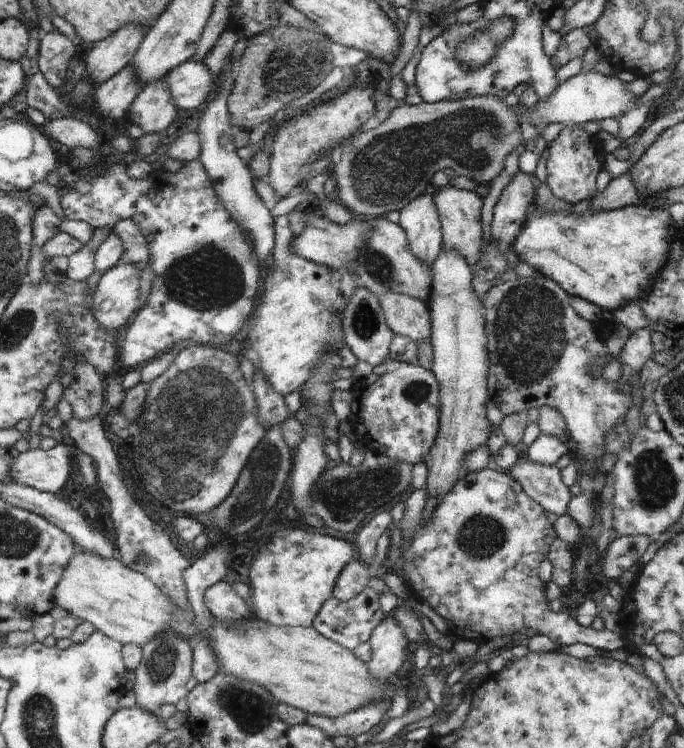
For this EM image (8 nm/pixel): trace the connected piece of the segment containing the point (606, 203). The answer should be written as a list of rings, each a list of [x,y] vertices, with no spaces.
[[[626,172],[626,174],[612,179],[608,188],[604,192],[598,193],[591,203],[591,208],[588,211],[617,210],[624,206],[641,204],[642,202],[630,174]]]

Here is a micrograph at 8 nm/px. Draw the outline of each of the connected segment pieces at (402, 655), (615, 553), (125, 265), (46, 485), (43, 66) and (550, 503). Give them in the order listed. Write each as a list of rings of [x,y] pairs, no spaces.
[[[386,614],[384,620],[372,632],[369,641],[372,655],[370,662],[366,662],[366,668],[370,676],[380,682],[395,680],[407,658],[408,643],[409,640],[393,614]]]
[[[643,535],[617,537],[609,544],[601,574],[610,580],[618,580],[632,566],[639,566],[639,560],[651,541]]]
[[[123,260],[105,272],[92,296],[92,318],[108,334],[115,334],[134,317],[140,300],[140,277],[143,272],[129,260]]]
[[[58,443],[52,450],[30,450],[13,458],[10,468],[11,482],[26,485],[40,492],[58,494],[72,472],[70,450]]]
[[[58,30],[46,32],[44,35],[40,40],[38,65],[50,87],[58,90],[59,87],[64,87],[66,73],[74,62],[75,47],[72,39]]]
[[[521,455],[518,462],[505,472],[510,474],[522,486],[522,490],[544,508],[544,511],[553,512],[557,517],[568,514],[568,504],[572,496],[570,488],[562,482],[558,469],[534,464]]]

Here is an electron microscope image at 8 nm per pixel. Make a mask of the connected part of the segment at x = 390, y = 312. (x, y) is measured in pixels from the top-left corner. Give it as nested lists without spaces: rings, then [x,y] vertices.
[[[386,292],[378,300],[386,325],[399,336],[418,343],[431,338],[430,314],[426,302],[408,294]]]

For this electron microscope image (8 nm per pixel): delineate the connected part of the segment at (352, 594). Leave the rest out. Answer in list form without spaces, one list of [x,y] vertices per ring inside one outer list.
[[[359,558],[350,560],[336,580],[332,597],[347,602],[358,596],[368,585],[370,571],[372,568],[362,563]]]

